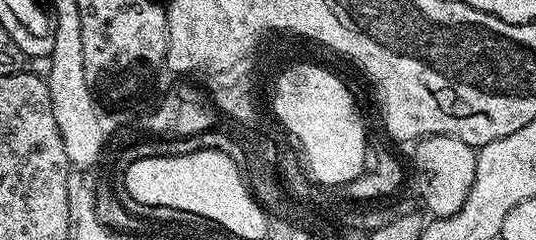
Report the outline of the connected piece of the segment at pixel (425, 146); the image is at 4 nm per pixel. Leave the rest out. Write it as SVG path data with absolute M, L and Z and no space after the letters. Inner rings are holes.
M425 136L419 141L411 159L410 171L415 174L415 188L424 206L432 212L432 217L452 216L464 205L473 184L476 155L476 149L461 142L461 138Z

